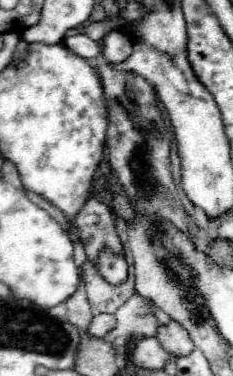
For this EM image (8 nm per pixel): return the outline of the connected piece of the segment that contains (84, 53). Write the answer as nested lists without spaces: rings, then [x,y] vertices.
[[[86,33],[68,35],[68,37],[64,39],[64,45],[66,45],[68,49],[72,49],[74,53],[78,53],[80,57],[86,57],[86,59],[94,59],[94,57],[98,57],[98,55],[102,53],[100,43],[94,41],[94,39],[90,39]]]

